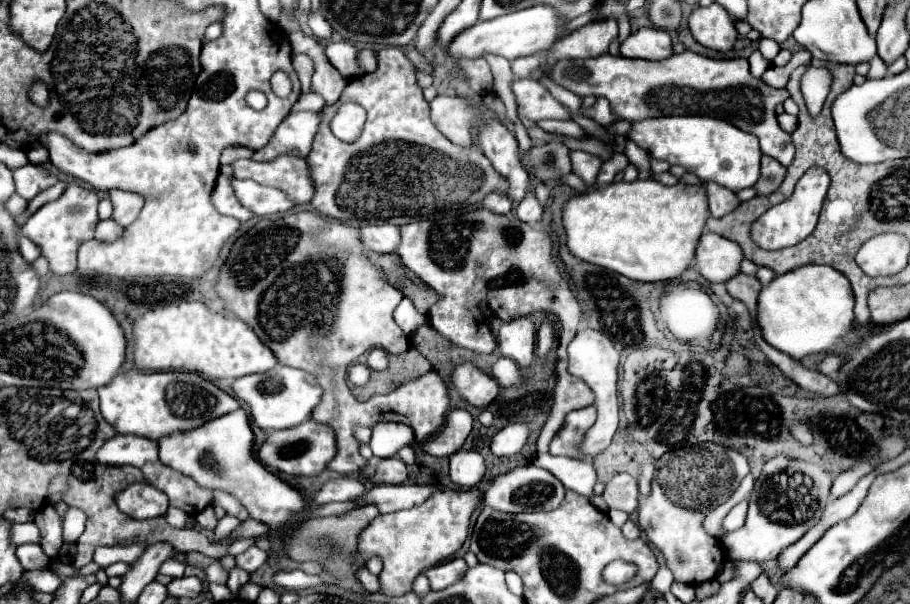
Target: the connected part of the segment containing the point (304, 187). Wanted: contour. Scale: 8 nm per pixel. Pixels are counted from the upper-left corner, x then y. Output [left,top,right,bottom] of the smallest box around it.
[233,156,313,204]

